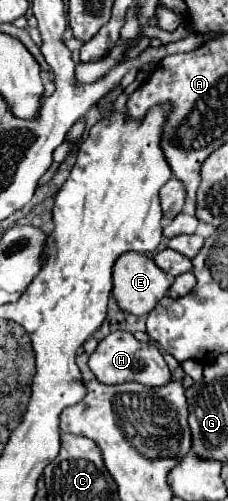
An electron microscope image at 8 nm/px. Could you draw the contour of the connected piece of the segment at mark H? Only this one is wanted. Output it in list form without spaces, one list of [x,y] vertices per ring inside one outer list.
[[[113,331],[109,333],[95,349],[95,353],[89,357],[89,369],[97,377],[99,383],[105,385],[121,385],[121,383],[141,383],[147,387],[163,387],[171,381],[171,371],[161,355],[161,351],[151,345],[137,341],[127,331]]]

